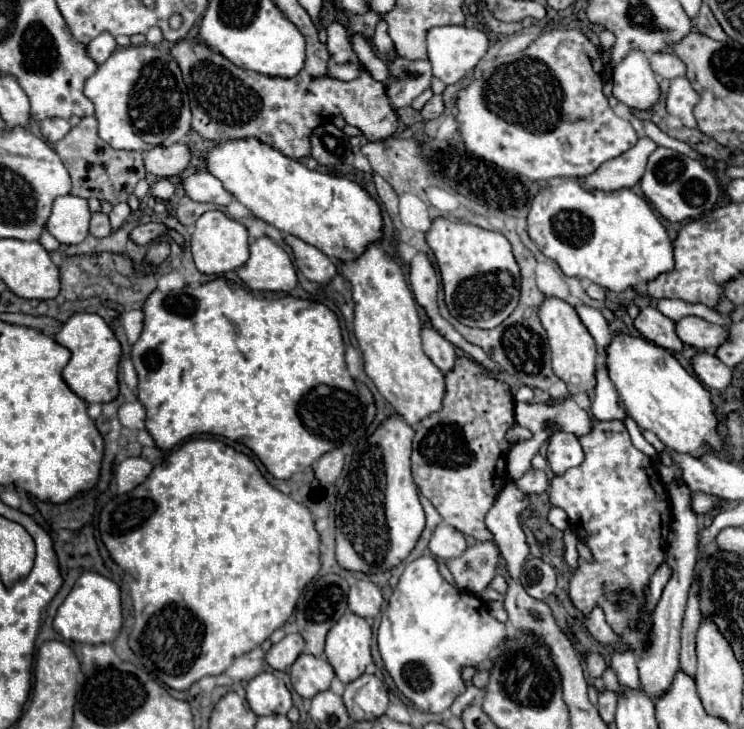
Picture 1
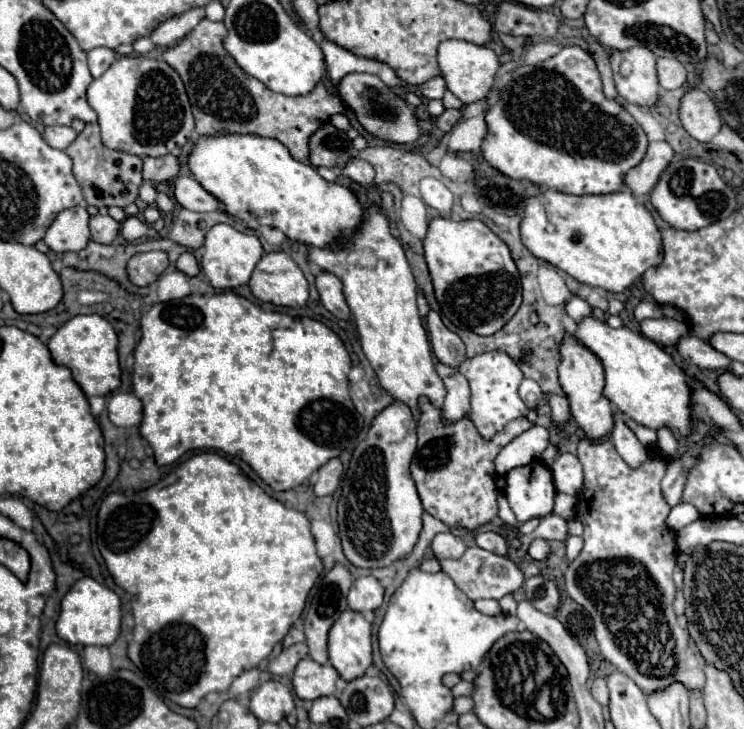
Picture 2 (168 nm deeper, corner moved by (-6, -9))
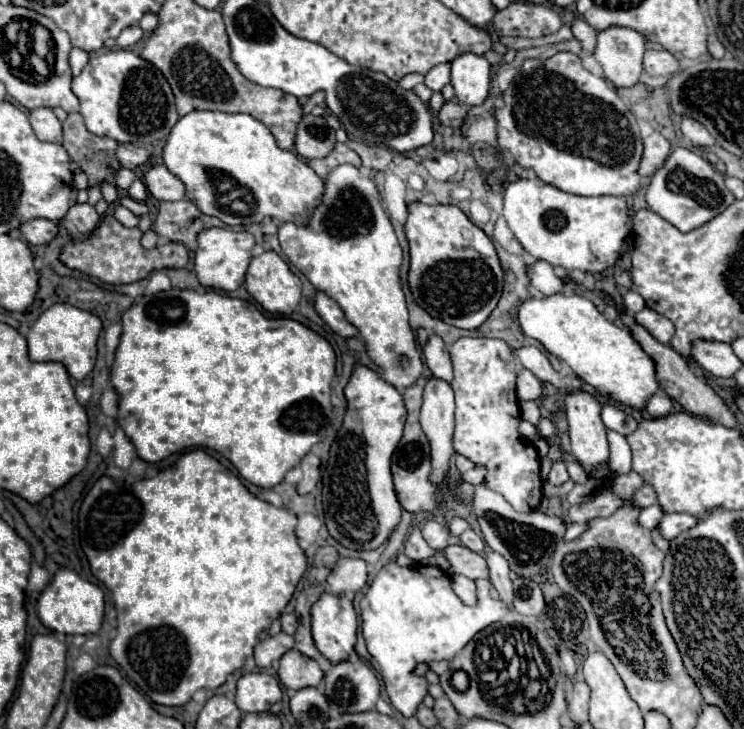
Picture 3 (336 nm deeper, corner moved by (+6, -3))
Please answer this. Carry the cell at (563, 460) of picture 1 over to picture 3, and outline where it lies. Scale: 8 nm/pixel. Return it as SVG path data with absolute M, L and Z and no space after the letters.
M554 461L554 465L552 465L546 481L548 481L550 485L562 485L562 483L566 483L568 479L570 479L570 475L568 475L568 471L566 471L566 465L564 465L562 461Z

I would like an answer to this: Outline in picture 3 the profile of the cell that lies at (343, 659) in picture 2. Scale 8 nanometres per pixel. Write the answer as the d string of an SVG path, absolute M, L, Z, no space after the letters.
M324 593L312 605L312 637L318 651L330 663L348 659L356 643L356 629L358 615L348 595Z

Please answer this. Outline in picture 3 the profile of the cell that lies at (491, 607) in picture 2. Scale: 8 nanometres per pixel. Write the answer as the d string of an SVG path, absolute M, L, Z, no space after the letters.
M452 575L452 589L454 589L454 593L456 593L466 605L474 605L474 603L476 603L476 585L474 585L472 579L460 577L460 575Z

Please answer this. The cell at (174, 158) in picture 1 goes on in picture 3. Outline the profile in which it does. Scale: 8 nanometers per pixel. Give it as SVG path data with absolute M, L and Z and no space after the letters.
M120 143L116 149L116 157L120 161L122 167L126 169L136 169L140 165L144 165L150 157L150 151L146 151L144 147L132 145L132 143Z

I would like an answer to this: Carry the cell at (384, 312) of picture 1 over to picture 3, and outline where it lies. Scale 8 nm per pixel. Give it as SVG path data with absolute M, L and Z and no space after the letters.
M354 165L334 167L328 173L328 177L324 179L324 193L322 193L320 205L316 205L316 209L312 209L308 225L298 227L290 221L280 223L278 239L280 239L280 247L282 247L284 255L290 259L290 263L300 273L304 273L306 279L318 291L322 291L330 299L334 299L342 307L346 319L360 329L360 339L366 343L370 359L382 369L382 377L396 389L410 387L422 375L424 365L420 359L420 351L416 347L412 327L408 323L406 299L404 299L404 293L400 287L402 249L394 235L392 223L380 205L380 193L376 189L376 183L368 177L362 177Z

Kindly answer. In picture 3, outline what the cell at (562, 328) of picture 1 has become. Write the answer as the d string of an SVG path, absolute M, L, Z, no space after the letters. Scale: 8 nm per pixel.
M572 393L564 397L566 419L570 427L572 455L592 475L600 465L608 463L606 427L600 419L602 403L590 393Z

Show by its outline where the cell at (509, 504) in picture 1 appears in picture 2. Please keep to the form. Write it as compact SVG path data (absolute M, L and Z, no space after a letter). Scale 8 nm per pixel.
M486 531L486 533L478 533L476 535L476 543L478 547L492 551L496 555L506 555L508 553L508 539L504 535L498 535L496 531Z

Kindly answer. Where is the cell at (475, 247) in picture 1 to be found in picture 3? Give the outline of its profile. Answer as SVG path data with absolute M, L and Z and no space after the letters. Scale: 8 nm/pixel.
M420 201L408 205L404 231L410 245L408 285L414 301L428 315L448 325L480 327L498 305L504 285L504 271L488 235L456 205L426 205Z

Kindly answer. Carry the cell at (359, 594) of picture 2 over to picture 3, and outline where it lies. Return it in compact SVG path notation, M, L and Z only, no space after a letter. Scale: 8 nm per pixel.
M340 557L336 563L336 569L328 575L330 593L356 593L366 585L366 561L362 559L350 559Z

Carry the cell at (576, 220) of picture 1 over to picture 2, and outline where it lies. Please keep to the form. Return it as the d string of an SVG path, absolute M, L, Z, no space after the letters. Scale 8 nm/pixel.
M548 189L528 199L526 215L520 223L522 243L534 257L548 261L550 265L566 271L576 281L600 287L610 293L622 293L634 287L648 267L662 263L662 235L654 223L652 213L638 201L634 201L628 189L620 189L612 195L568 195L556 189Z

